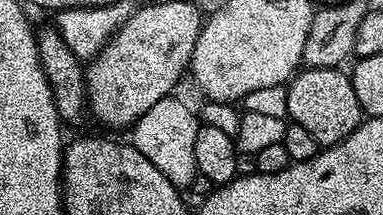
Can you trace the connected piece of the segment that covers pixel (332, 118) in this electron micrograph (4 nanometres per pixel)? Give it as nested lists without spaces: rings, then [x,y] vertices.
[[[304,68],[297,71],[286,87],[287,119],[314,134],[322,146],[342,142],[362,123],[358,94],[354,94],[352,77],[347,71],[340,68]]]

